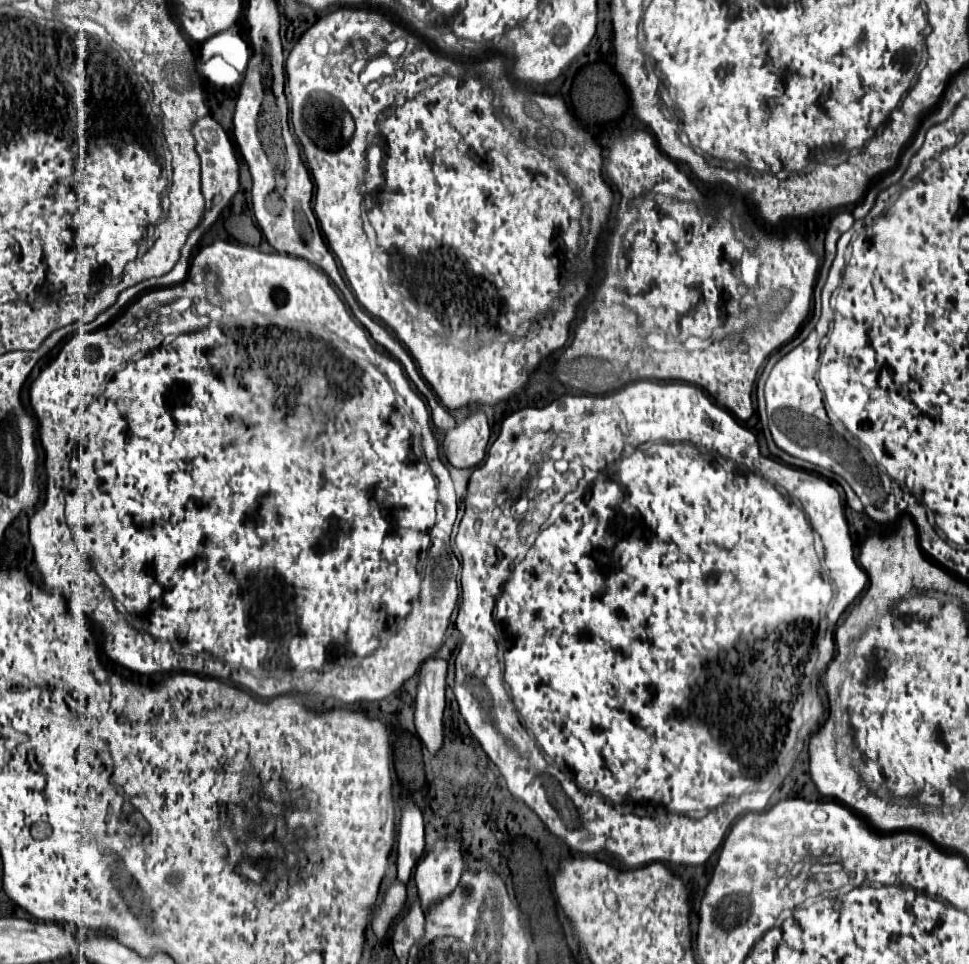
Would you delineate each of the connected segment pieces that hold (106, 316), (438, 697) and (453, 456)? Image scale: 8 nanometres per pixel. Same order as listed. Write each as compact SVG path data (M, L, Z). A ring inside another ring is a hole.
M205 117L205 119L199 119L199 123L195 123L193 135L195 135L195 139L197 139L197 153L199 153L199 157L201 157L201 183L203 183L203 195L205 195L205 203L207 203L203 223L189 235L189 241L185 243L185 247L183 247L183 251L181 251L181 259L177 261L177 265L175 265L167 275L163 275L163 277L159 277L159 279L147 279L147 281L141 281L141 283L125 289L109 309L105 309L95 321L91 321L91 323L85 325L85 331L95 331L95 329L107 325L115 315L121 313L121 309L123 309L129 301L133 301L133 299L135 299L139 293L143 293L145 289L151 289L151 287L167 287L167 285L175 285L175 283L181 283L183 279L186 279L193 247L199 243L199 239L203 237L203 233L217 221L217 217L221 215L221 211L231 203L231 199L233 199L235 193L239 191L239 163L237 163L237 157L235 157L235 149L233 149L233 145L231 145L227 133L223 131L223 127L221 127L213 117Z
M427 659L419 671L419 691L415 707L415 727L419 739L429 753L443 747L443 711L445 711L445 683L447 661Z
M475 411L467 417L467 421L459 423L445 435L443 453L451 467L467 469L477 467L489 443L489 425L483 411Z

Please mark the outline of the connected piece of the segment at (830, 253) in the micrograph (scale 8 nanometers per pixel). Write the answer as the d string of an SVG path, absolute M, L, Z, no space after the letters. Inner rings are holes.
M849 211L839 213L839 215L831 221L829 231L827 231L827 237L825 237L825 257L823 257L823 263L821 263L821 269L819 269L819 278L817 278L816 282L817 291L826 283L827 271L829 271L829 267L831 267L835 259L835 243L837 243L837 239L839 239L845 231L849 231L849 229L853 227L853 223L855 223L855 219L853 219L853 215L851 215Z

